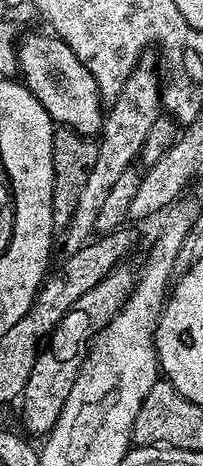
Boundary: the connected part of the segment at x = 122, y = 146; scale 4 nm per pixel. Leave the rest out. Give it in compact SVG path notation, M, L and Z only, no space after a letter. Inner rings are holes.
M139 64L132 71L124 88L120 88L112 105L105 111L100 137L97 139L96 168L92 176L88 176L88 184L84 184L84 192L80 192L76 212L72 212L72 220L64 231L67 251L79 250L95 233L96 218L100 208L103 207L104 200L107 199L108 192L112 191L116 180L139 161L144 140L148 140L148 131L152 129L152 124L156 124L163 109L164 90L160 82L158 86L158 74L152 67L146 65Z

